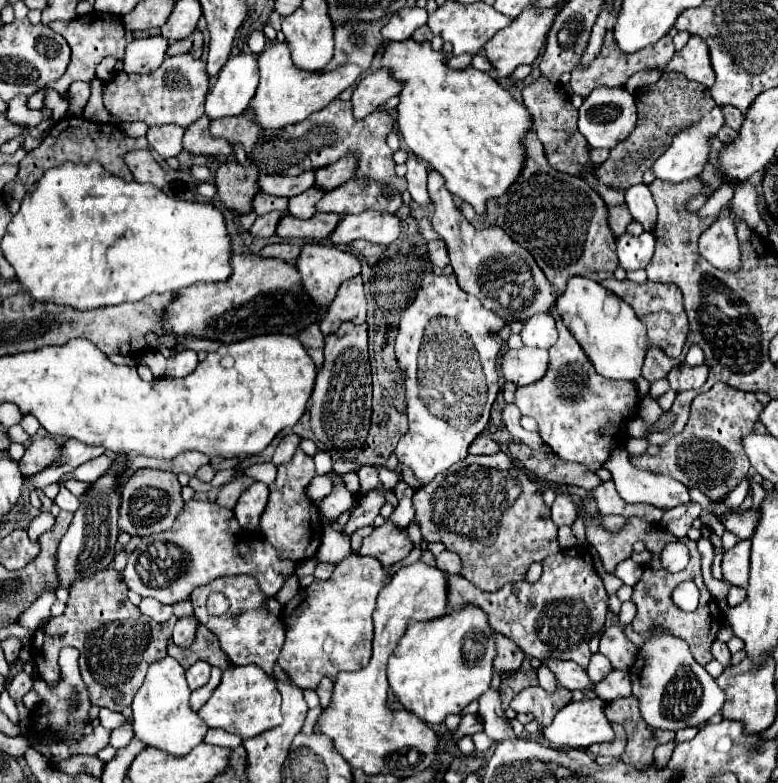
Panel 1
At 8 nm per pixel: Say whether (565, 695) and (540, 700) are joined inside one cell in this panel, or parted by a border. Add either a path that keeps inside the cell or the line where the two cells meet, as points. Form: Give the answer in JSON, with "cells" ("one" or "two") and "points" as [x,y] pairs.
{"cells":"one","points":[[553,698]]}

